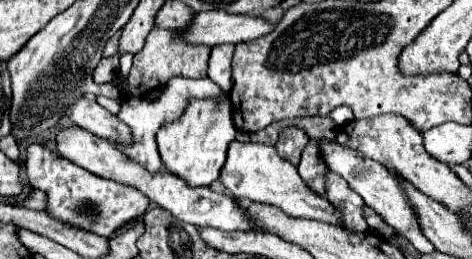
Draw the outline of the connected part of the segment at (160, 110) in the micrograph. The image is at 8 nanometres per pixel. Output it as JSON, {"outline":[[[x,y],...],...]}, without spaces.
{"outline":[[[178,76],[178,78],[172,78],[172,80],[164,86],[164,94],[162,94],[156,102],[150,102],[150,100],[146,100],[146,98],[130,98],[128,102],[122,104],[122,110],[120,110],[118,118],[132,128],[134,140],[132,140],[130,146],[126,146],[126,144],[116,144],[116,148],[122,150],[124,154],[128,154],[128,158],[140,162],[140,164],[142,164],[144,168],[148,168],[150,172],[158,172],[160,166],[162,166],[162,160],[160,160],[160,154],[156,152],[156,132],[158,132],[158,128],[164,126],[166,122],[176,120],[176,118],[184,112],[188,100],[190,100],[192,96],[194,96],[194,98],[216,98],[216,96],[222,98],[222,96],[226,96],[226,94],[224,94],[212,80],[208,80],[208,78],[190,80],[190,78],[180,78],[180,76]]]}

